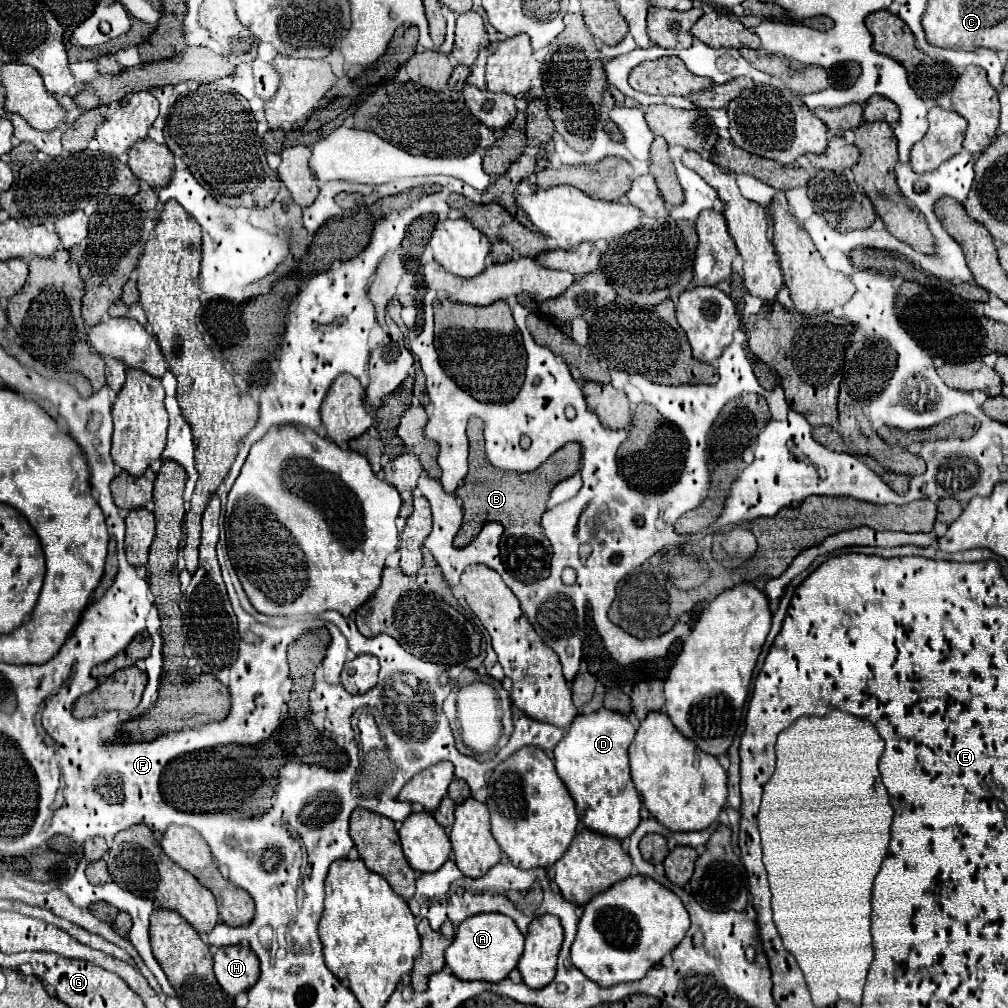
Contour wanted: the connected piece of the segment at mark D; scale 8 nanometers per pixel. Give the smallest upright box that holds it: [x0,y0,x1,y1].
[554,710,640,840]

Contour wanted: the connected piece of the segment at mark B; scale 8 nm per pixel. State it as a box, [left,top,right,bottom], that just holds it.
[454,418,580,582]

